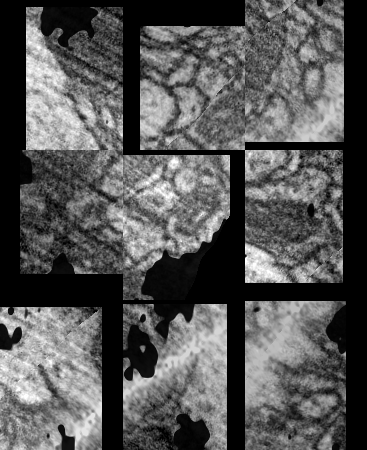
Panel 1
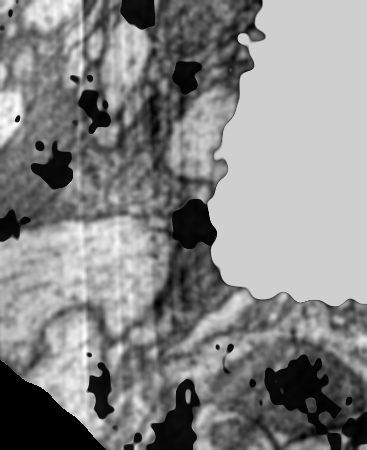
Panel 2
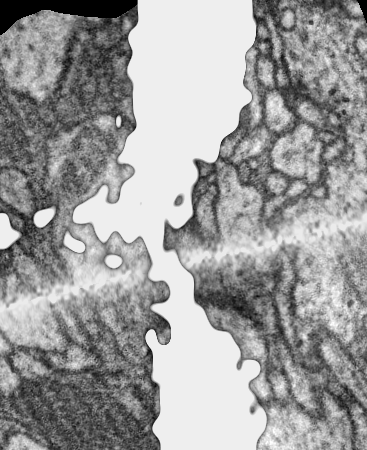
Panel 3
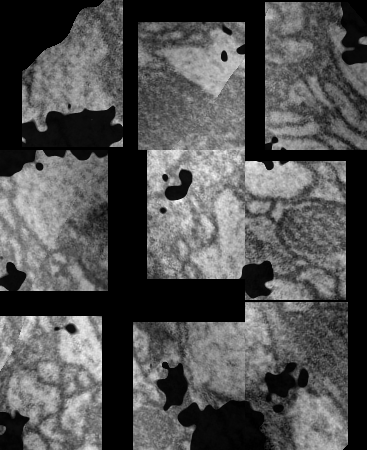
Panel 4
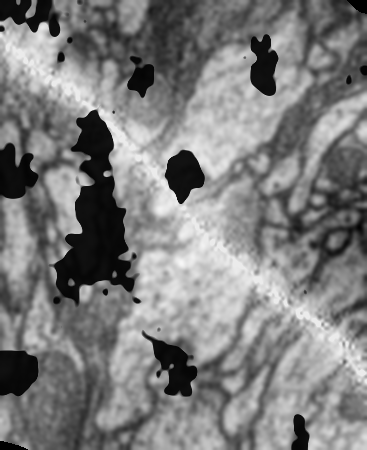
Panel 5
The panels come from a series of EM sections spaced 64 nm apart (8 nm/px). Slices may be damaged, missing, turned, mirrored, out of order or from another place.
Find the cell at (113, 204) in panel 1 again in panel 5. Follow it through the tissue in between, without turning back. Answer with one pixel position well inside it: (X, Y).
(70, 188)

